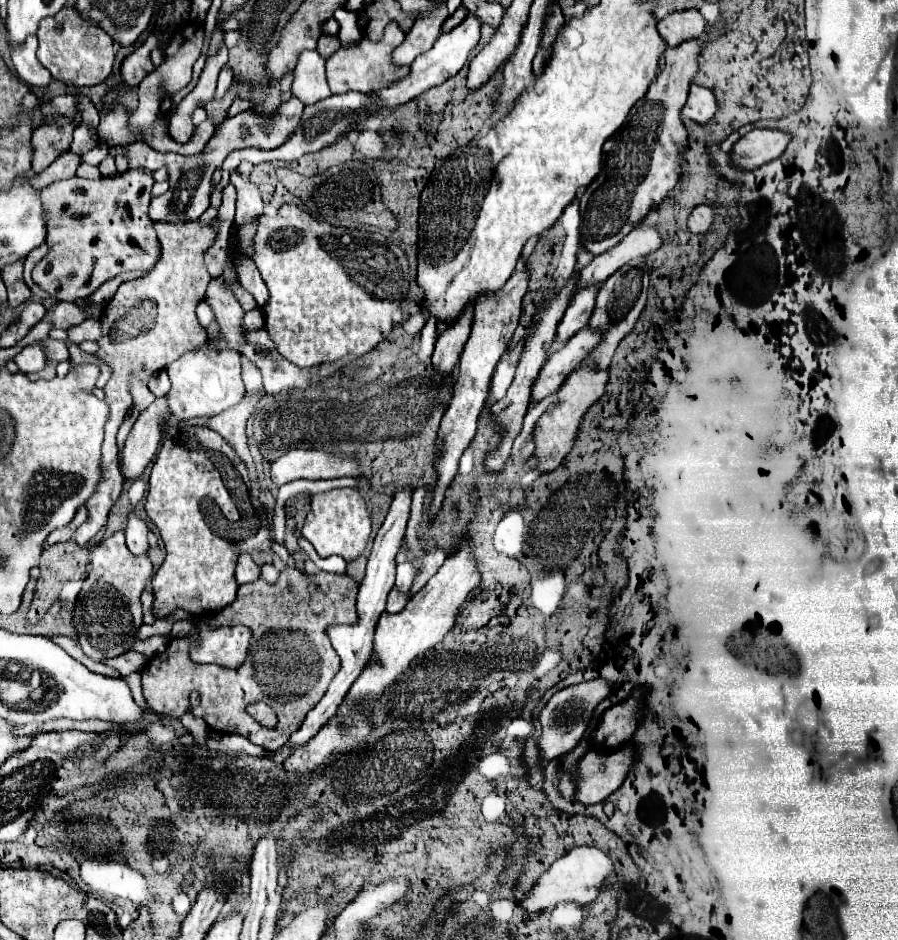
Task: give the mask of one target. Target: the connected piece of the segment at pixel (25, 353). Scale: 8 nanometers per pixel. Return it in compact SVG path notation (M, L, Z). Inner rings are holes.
M35 342L35 344L31 344L31 346L25 346L15 358L13 358L13 362L19 366L19 370L21 372L39 372L43 366L45 366L45 362L47 362L47 358L45 358L45 348L41 346L41 342Z

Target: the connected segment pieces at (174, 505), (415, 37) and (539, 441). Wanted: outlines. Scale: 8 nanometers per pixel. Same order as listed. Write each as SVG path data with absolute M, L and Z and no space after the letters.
M185 426L179 430L167 430L163 434L163 444L151 470L145 502L145 512L149 520L159 528L167 550L165 562L153 576L157 618L171 614L175 608L183 608L191 614L205 614L219 612L233 604L239 588L235 582L237 558L243 552L255 552L257 548L263 548L263 544L271 540L273 518L267 514L267 510L261 530L245 542L223 540L207 524L201 510L201 502L205 498L213 500L227 520L239 520L239 510L225 486L223 472L219 472L219 460L227 460L233 470L247 470L245 462L235 454L231 444L213 430L201 426Z
M443 4L443 8L435 12L435 16L427 16L427 20L419 20L419 24L413 24L413 28L405 34L403 44L393 50L393 64L411 66L411 62L419 54L425 54L427 50L431 50L435 40L441 34L441 26L447 16L449 12L447 12L447 6Z
M589 362L581 364L575 372L571 372L571 376L567 376L565 384L557 392L559 396L557 404L545 410L545 414L539 418L537 428L535 428L535 452L533 454L539 458L539 468L543 472L555 470L561 464L561 460L571 452L575 444L575 436L583 422L583 416L605 394L607 382L609 382L609 368L601 370L597 368L597 364L589 364Z

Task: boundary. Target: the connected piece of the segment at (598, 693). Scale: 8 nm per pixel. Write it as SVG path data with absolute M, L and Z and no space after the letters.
M595 678L589 682L581 682L575 686L567 686L561 692L557 692L547 706L541 712L541 726L543 726L543 734L539 738L539 748L541 748L541 758L543 760L553 760L569 750L573 750L585 736L585 730L589 728L591 720L593 720L593 710L599 702L603 702L613 690L613 684L603 680L603 678Z

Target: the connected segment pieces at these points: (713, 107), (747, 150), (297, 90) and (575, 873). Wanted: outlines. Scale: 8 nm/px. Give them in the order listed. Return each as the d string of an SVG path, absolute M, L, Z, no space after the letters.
M691 86L689 90L689 100L683 108L683 116L697 122L697 124L707 124L713 120L717 114L719 106L711 90L701 88L701 86Z
M751 130L733 146L731 158L743 170L759 168L779 158L789 142L791 136L781 130Z
M305 50L299 56L291 94L299 96L303 104L315 104L331 96L331 90L325 78L325 60L317 54L317 50Z
M577 846L569 850L565 856L553 862L551 866L551 880L559 880L559 888L555 888L555 896L551 900L543 900L543 896L527 896L527 910L529 912L539 912L549 906L555 906L559 902L581 902L589 904L599 896L599 890L603 888L603 882L609 874L615 872L613 860L599 848L593 846Z

